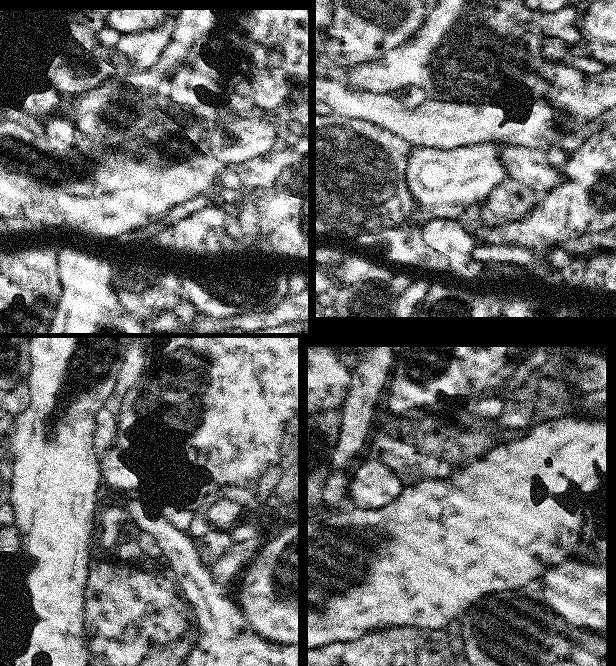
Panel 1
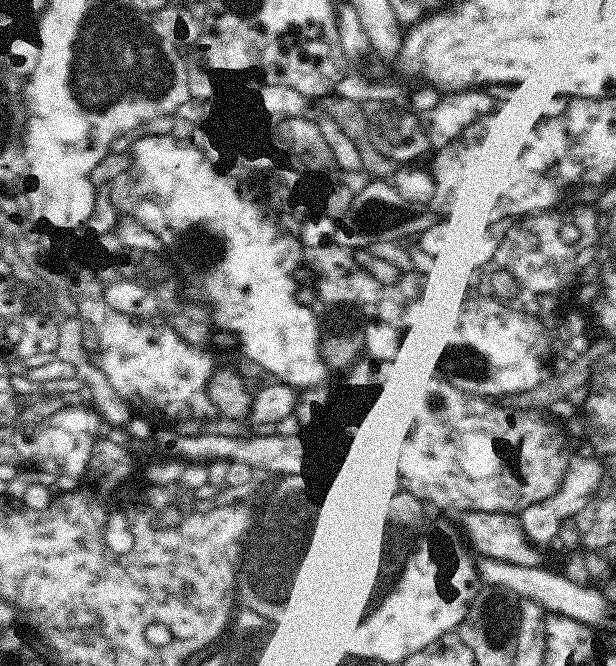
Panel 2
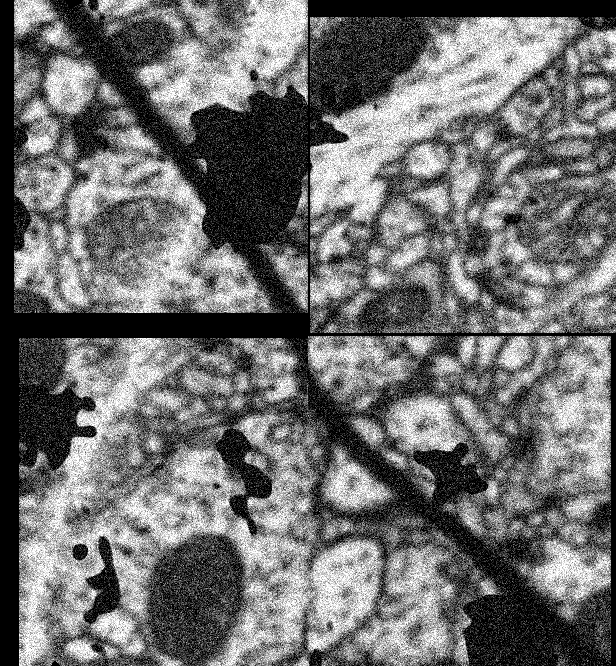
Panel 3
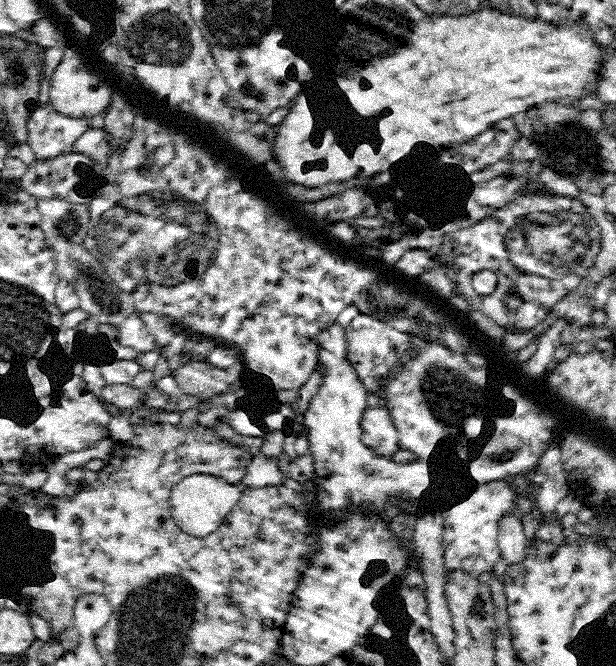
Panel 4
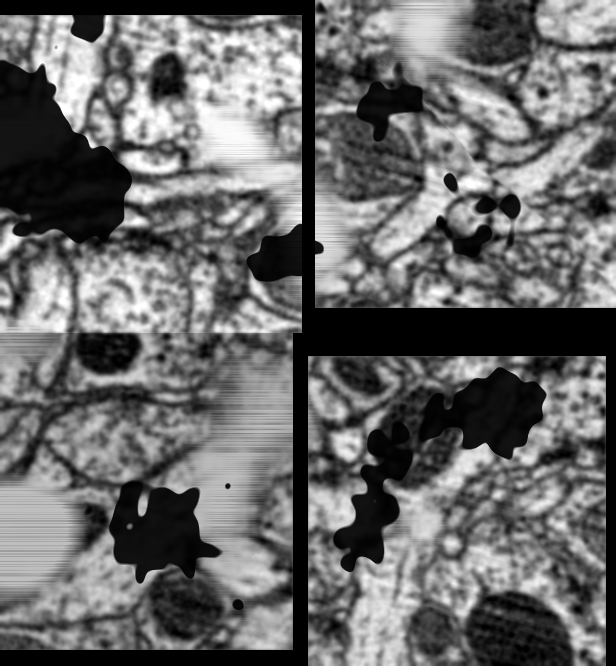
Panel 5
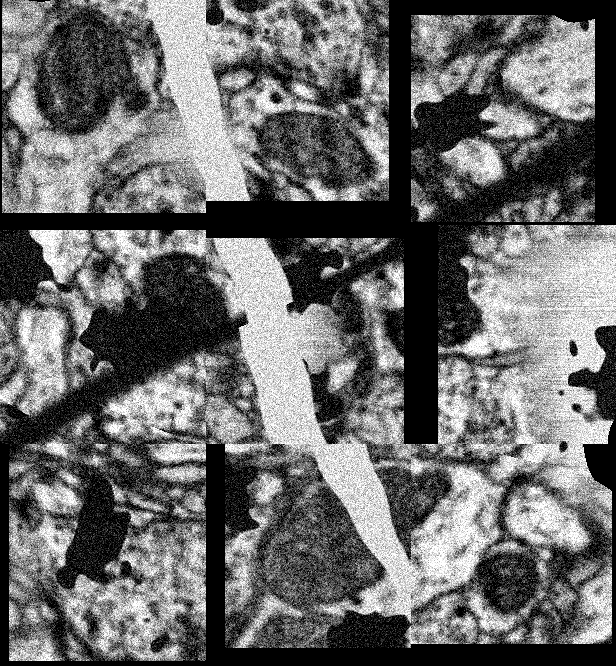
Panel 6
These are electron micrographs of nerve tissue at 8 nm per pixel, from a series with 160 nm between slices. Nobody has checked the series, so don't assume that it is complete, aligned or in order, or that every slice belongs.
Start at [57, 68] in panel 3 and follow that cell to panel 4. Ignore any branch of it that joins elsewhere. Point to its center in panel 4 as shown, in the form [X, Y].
[83, 85]

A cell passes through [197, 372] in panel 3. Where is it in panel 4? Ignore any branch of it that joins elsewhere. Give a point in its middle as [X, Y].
[201, 379]

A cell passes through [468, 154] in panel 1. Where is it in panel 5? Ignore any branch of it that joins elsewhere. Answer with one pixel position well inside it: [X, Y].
[454, 165]

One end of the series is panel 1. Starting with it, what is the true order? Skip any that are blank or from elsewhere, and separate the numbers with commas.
1, 5, 6, 2, 4, 3

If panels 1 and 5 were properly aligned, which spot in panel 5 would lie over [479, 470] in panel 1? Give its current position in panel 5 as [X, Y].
[160, 464]

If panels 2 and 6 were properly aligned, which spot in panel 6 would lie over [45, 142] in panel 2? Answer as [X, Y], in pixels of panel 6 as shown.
[27, 152]

